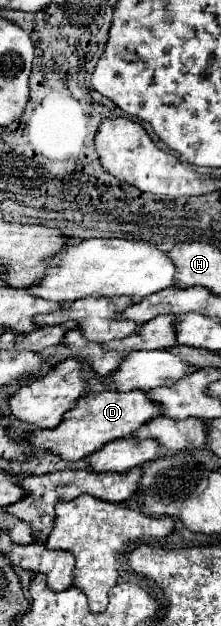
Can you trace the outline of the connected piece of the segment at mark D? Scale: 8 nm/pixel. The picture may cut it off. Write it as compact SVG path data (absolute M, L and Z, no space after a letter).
M103 390L97 394L83 396L83 400L79 400L77 406L65 414L59 426L51 430L35 430L29 436L29 440L41 450L51 450L59 454L63 460L79 460L97 452L111 440L129 438L133 430L137 430L151 418L159 418L159 416L161 416L161 408L157 408L157 404L149 400L145 390L129 390L129 392Z

